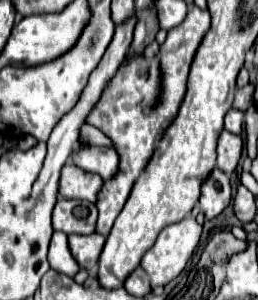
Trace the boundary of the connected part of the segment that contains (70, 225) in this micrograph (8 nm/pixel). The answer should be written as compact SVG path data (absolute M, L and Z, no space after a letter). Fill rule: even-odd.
M59 199L53 209L53 229L67 235L91 235L97 225L97 205L77 199Z

